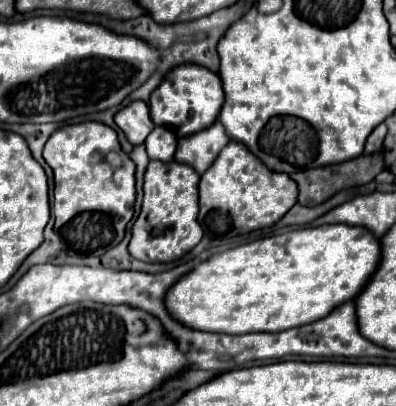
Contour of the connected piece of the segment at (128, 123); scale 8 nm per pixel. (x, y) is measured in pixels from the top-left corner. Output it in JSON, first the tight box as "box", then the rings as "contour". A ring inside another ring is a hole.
{"box":[115,100,155,146],"contour":[[[141,100],[131,102],[129,106],[121,108],[115,114],[115,124],[123,130],[123,134],[127,136],[127,140],[133,146],[143,144],[147,134],[155,128],[155,124],[151,122],[151,116],[149,116],[149,106]]]}

